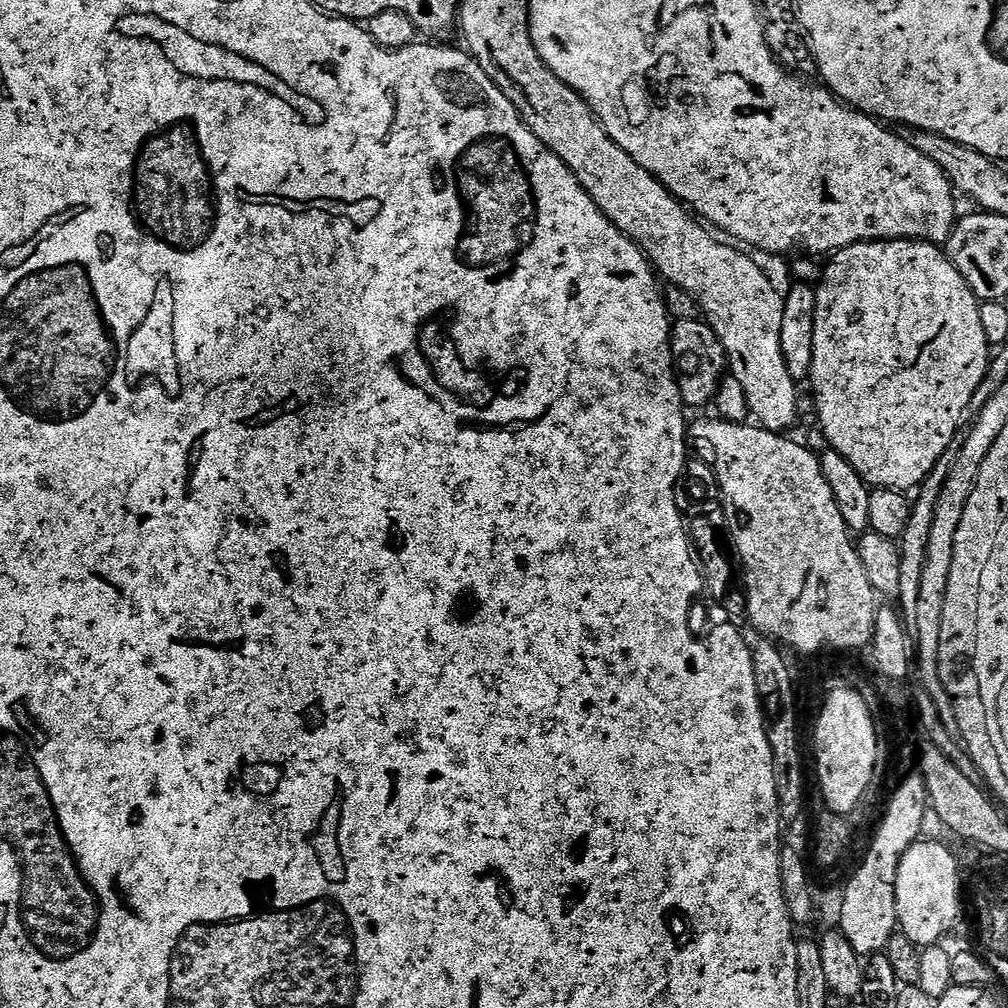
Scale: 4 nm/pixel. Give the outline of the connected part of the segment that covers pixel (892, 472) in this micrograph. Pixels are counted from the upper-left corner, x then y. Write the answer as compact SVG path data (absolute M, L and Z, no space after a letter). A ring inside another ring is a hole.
M869 240L866 244L855 244L849 248L843 248L842 251L835 253L831 257L832 260L823 269L822 275L818 281L816 288L817 306L816 306L816 325L814 326L814 350L813 350L813 370L810 377L810 385L816 391L816 408L820 411L820 424L824 427L824 436L829 440L831 447L839 451L842 455L853 464L854 468L861 474L861 477L868 482L869 485L878 488L898 488L901 490L919 489L923 484L924 479L929 476L934 470L934 466L938 462L938 458L942 458L942 454L947 448L953 447L956 436L956 431L960 428L960 423L964 420L964 415L970 412L972 408L972 399L978 390L980 383L984 381L984 376L988 373L988 361L990 359L990 341L988 338L988 331L983 326L983 314L981 312L981 301L977 300L974 293L972 293L971 286L966 282L966 278L954 266L951 256L943 247L929 244L927 240Z

